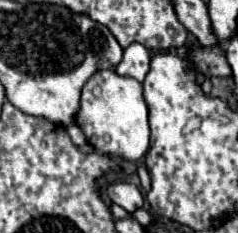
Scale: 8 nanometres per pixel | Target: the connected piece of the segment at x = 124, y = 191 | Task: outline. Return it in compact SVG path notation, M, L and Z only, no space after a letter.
M115 183L107 189L107 193L109 193L109 199L119 207L123 207L127 213L133 213L135 209L143 207L143 195L131 183Z

